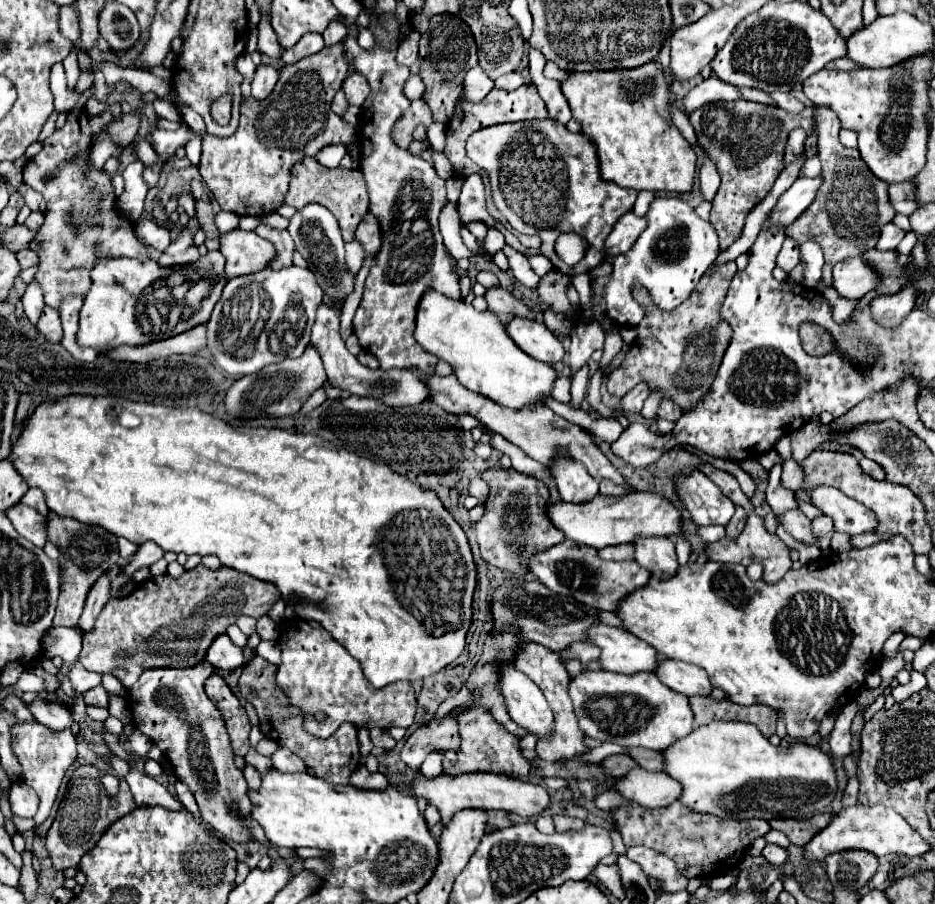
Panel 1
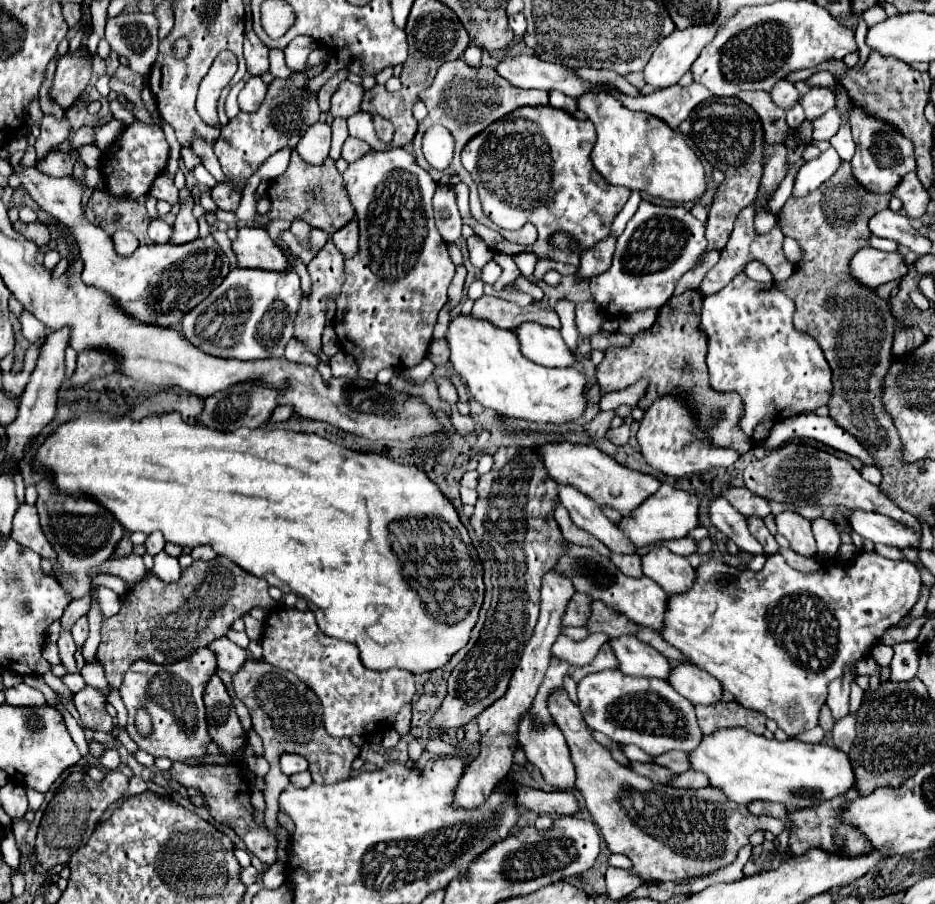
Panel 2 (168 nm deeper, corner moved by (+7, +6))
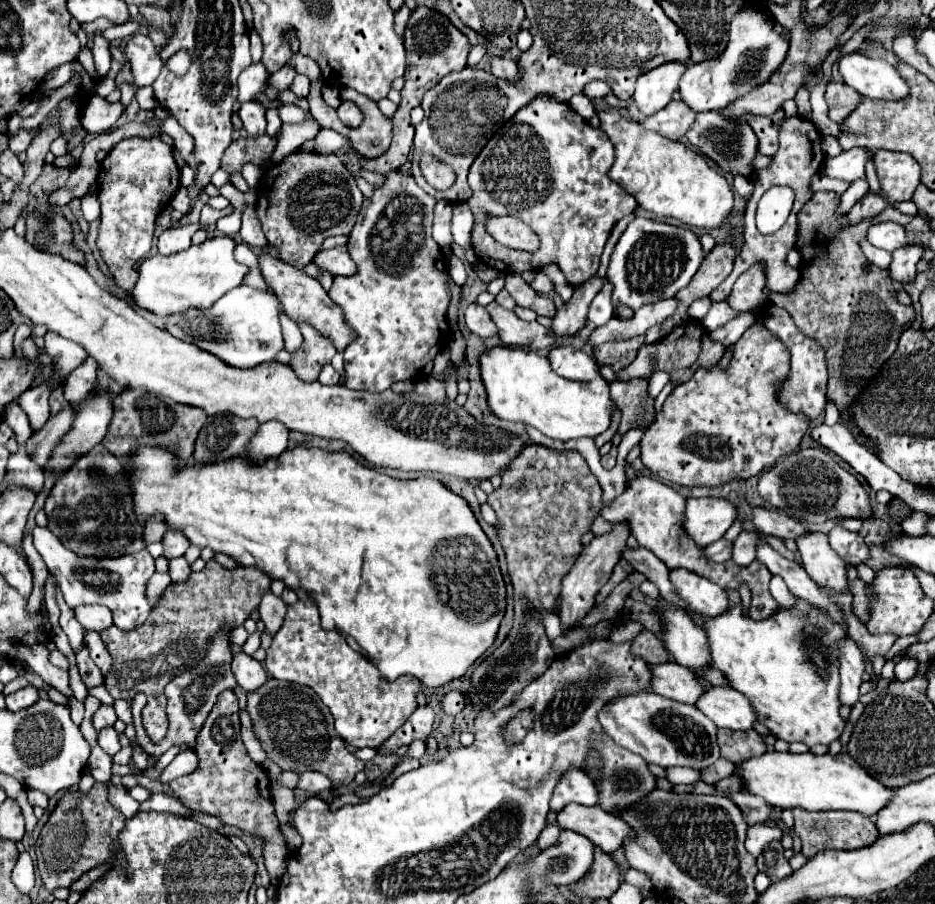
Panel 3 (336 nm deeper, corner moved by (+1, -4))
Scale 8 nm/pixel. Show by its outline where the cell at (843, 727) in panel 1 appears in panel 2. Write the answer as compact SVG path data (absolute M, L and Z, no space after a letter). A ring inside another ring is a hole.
M850 665L848 669L844 669L844 673L834 679L828 685L828 707L832 709L834 719L842 719L848 715L848 695L850 695L850 683L856 677L856 665Z

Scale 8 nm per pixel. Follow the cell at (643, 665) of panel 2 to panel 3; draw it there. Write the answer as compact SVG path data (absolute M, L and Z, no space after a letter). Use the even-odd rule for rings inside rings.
M668 661L660 665L650 665L650 673L652 673L650 687L654 693L662 697L694 705L698 701L698 695L702 695L704 691L698 679L678 663Z

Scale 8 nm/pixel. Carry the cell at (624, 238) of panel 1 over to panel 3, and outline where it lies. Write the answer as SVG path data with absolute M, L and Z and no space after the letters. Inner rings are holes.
M590 277L586 283L574 289L574 295L564 303L552 319L552 329L556 335L576 335L586 325L586 311L594 295L602 289L604 277Z

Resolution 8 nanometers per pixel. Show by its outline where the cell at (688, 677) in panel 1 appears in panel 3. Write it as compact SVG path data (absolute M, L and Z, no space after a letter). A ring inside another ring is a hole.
M706 687L696 707L724 729L752 729L756 715L750 701L732 687Z

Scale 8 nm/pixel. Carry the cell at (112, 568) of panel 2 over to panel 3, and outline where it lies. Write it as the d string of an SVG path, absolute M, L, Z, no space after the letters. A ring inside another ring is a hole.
M34 527L34 547L44 559L48 573L56 577L56 583L64 595L64 601L70 607L86 605L86 603L100 603L112 609L114 625L120 629L136 629L146 623L150 615L150 603L146 597L148 579L154 575L154 559L146 549L130 555L122 555L116 559L94 559L94 557L80 557L72 551L66 551L56 535L52 535L46 527Z

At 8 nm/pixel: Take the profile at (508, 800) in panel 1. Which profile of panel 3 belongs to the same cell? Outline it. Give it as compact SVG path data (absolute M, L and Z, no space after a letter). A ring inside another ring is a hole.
M570 803L556 813L556 821L562 829L582 833L604 853L614 853L622 847L624 837L630 835L630 827L626 827L626 823L616 815L602 811L600 805L582 807L578 803Z

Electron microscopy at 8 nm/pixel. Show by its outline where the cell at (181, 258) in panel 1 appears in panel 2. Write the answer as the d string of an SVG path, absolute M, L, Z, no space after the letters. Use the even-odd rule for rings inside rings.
M184 187L180 191L180 213L176 215L174 233L172 233L172 243L176 241L176 245L188 243L198 237L198 221L192 215L192 207L194 207L194 199L192 199L188 187Z

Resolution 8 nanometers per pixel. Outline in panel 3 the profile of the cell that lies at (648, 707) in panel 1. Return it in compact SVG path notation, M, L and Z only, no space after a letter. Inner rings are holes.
M648 691L618 695L602 707L602 711L598 713L598 721L604 733L612 737L616 745L638 753L644 761L656 763L660 767L680 765L702 769L720 757L716 743L716 725L694 705L678 703L662 695L654 695Z

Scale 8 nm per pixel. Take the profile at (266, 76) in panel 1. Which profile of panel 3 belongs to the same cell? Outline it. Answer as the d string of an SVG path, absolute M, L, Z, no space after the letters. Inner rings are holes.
M250 99L250 101L242 103L238 115L240 115L240 121L248 135L266 133L266 105L264 103Z

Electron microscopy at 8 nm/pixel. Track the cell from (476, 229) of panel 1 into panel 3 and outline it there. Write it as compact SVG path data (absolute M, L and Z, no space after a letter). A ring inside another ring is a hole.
M466 203L453 204L452 235L454 235L454 241L462 249L472 249L472 241L470 241L472 221L474 219L472 219L472 213L468 211Z

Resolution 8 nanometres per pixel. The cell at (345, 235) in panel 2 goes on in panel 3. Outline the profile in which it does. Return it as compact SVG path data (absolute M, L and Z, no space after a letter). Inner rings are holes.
M346 245L328 249L328 251L320 251L316 255L314 263L332 275L354 275L354 271L356 271L356 263L352 261Z

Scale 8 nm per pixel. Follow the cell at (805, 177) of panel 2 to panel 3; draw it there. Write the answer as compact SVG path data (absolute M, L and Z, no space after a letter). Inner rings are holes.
M856 147L856 149L840 153L838 157L824 159L824 167L820 171L822 171L822 175L826 175L830 179L842 179L842 181L850 183L850 181L866 175L864 165L870 157L872 157L872 153L868 149Z

